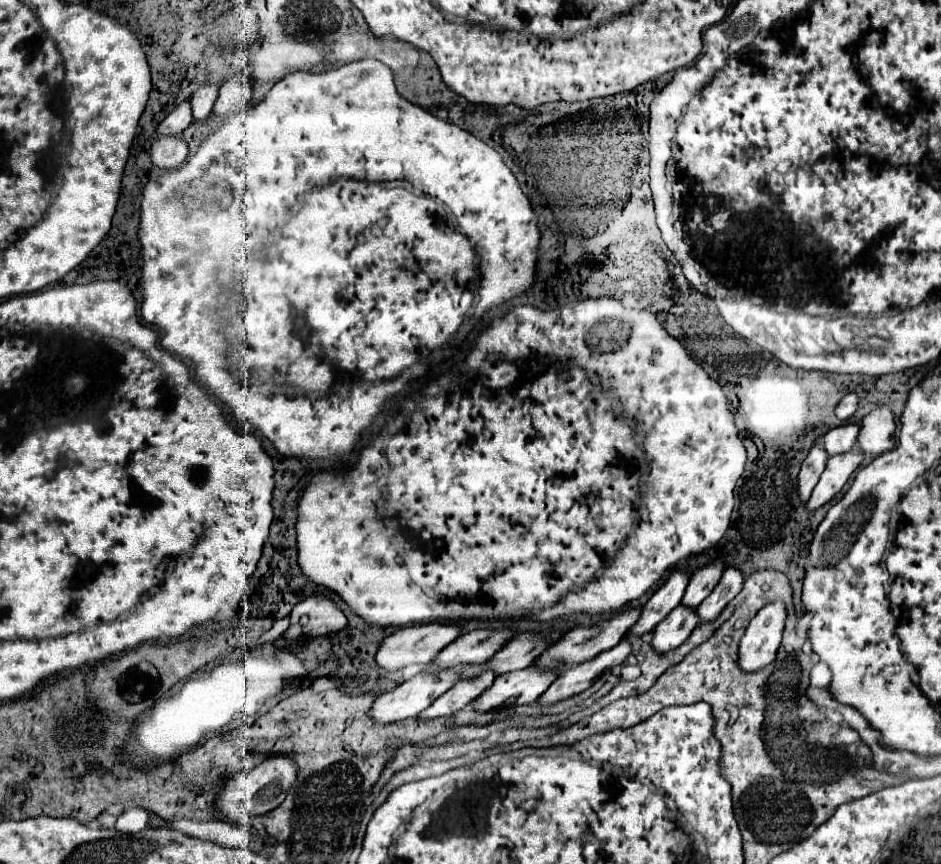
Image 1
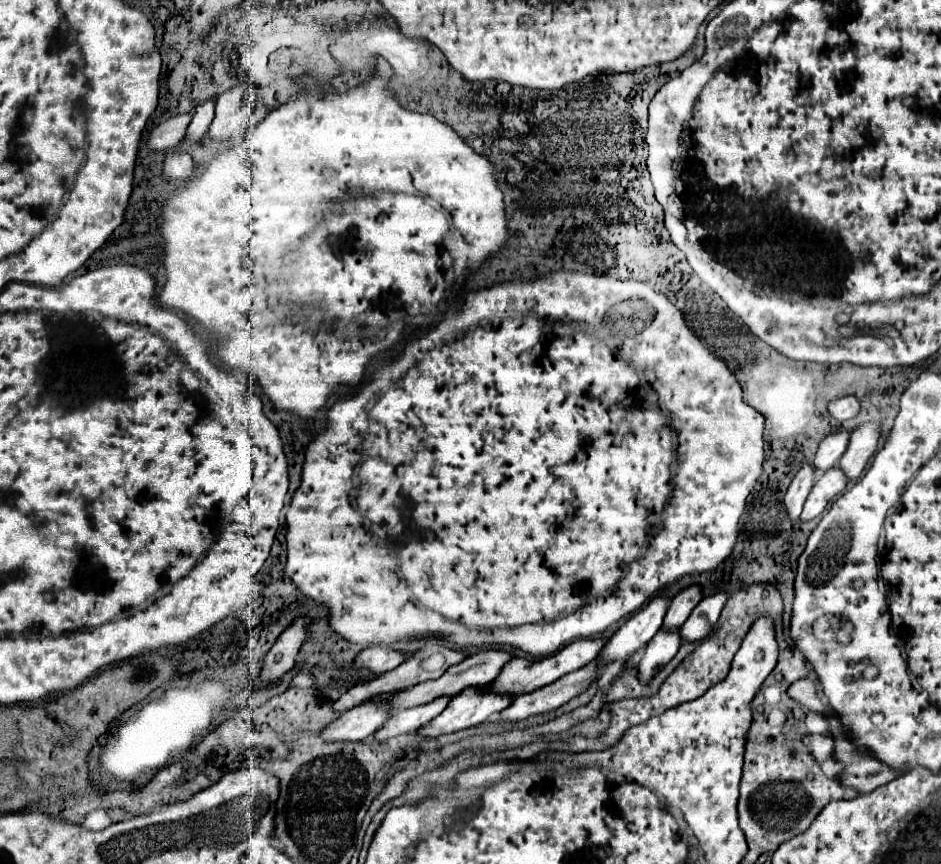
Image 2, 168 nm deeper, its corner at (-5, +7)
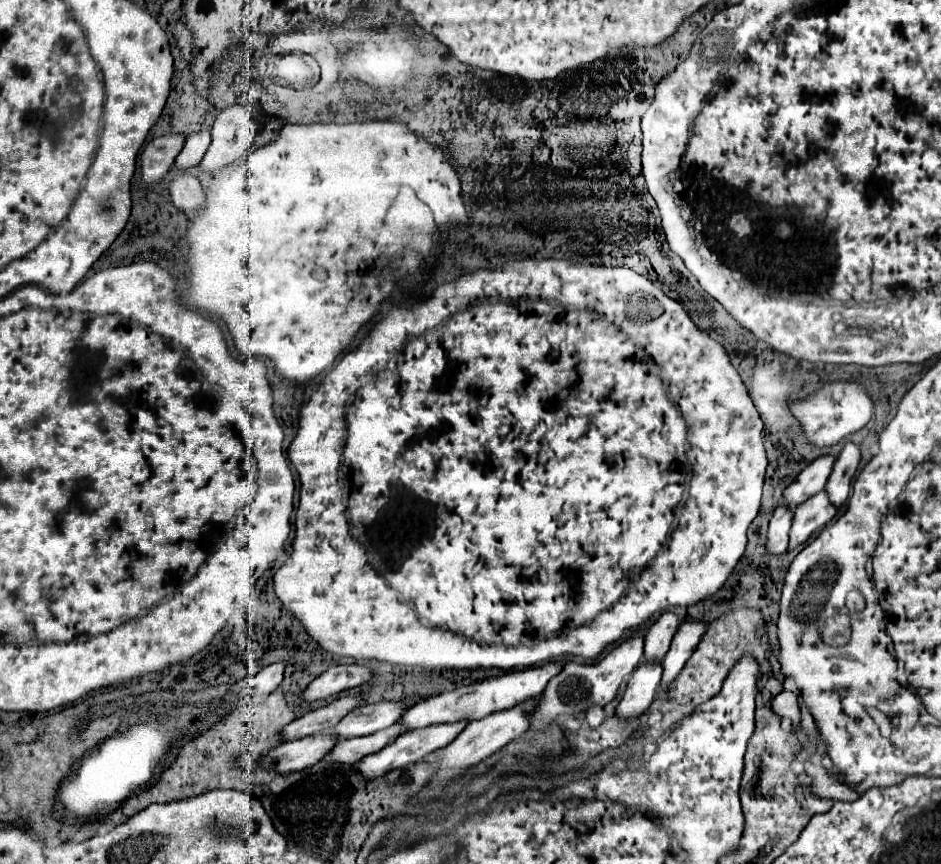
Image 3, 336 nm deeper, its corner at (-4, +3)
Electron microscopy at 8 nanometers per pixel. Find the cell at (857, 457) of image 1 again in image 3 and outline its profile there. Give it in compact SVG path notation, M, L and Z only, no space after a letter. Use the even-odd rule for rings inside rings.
M819 491L817 495L813 495L811 499L807 499L803 505L799 505L795 509L795 519L793 519L793 527L789 533L789 547L797 547L801 543L805 543L815 531L819 531L821 527L827 525L827 521L831 521L837 515L835 505L829 501L827 491Z

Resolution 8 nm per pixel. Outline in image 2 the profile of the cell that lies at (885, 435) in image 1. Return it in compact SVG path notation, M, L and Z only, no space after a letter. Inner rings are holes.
M866 423L866 425L858 427L856 431L852 431L848 449L844 451L844 455L838 463L840 469L844 471L844 475L848 477L848 481L860 477L868 459L878 449L878 439L880 439L880 427L874 423Z

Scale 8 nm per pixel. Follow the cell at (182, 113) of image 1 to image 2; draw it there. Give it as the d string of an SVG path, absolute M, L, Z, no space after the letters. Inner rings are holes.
M182 113L182 115L170 117L168 121L160 123L158 127L152 129L148 137L148 147L152 151L170 151L184 139L190 119L192 119L190 113Z

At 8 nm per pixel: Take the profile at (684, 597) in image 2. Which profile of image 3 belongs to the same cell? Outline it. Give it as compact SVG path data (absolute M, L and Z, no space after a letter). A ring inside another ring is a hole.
M667 611L649 627L649 631L645 635L645 659L661 661L665 657L665 653L669 651L671 639L673 639L677 627L681 625L681 621L683 621L681 617Z

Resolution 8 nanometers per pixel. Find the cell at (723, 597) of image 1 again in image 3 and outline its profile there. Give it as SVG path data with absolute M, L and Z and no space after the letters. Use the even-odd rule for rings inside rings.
M689 619L679 625L669 651L663 657L663 679L661 679L663 689L667 689L667 685L675 679L675 675L683 669L683 665L687 663L687 659L691 657L691 653L695 651L695 647L699 645L699 641L703 639L705 633L707 633L705 621Z

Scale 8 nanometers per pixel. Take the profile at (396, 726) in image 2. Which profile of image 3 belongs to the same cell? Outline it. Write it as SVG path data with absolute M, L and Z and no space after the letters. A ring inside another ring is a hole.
M393 723L391 727L377 731L373 735L365 735L359 739L341 739L333 753L329 755L333 761L339 763L357 763L367 755L373 755L377 751L381 751L385 745L389 745L393 739L397 739L399 735L403 735L407 731L407 727L403 723Z

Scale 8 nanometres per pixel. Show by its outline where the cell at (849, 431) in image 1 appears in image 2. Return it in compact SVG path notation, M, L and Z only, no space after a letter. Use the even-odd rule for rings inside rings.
M836 431L836 433L828 435L820 443L820 447L818 447L818 451L816 451L814 459L812 459L812 467L818 473L824 473L824 471L836 467L838 461L840 461L840 457L842 457L842 453L848 447L848 439L850 439L848 431Z

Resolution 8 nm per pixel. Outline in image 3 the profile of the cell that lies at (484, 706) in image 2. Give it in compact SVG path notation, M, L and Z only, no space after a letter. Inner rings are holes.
M463 721L463 723L439 723L439 725L431 725L431 727L421 727L421 729L415 729L415 731L407 731L403 735L399 735L399 739L391 741L387 747L383 747L383 751L379 751L377 755L367 755L363 757L363 761L357 765L357 769L361 771L361 775L365 779L371 779L371 777L383 777L385 773L389 771L395 771L395 769L403 769L407 767L409 763L417 763L421 761L427 753L431 751L437 751L441 747L447 747L447 743L451 743L465 727L467 727L469 721Z

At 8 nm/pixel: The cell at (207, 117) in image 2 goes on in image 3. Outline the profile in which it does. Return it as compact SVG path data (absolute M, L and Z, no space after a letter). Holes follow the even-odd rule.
M197 131L197 133L187 135L187 141L175 159L175 165L179 169L189 169L193 165L199 165L209 147L209 141L211 141L209 131Z

